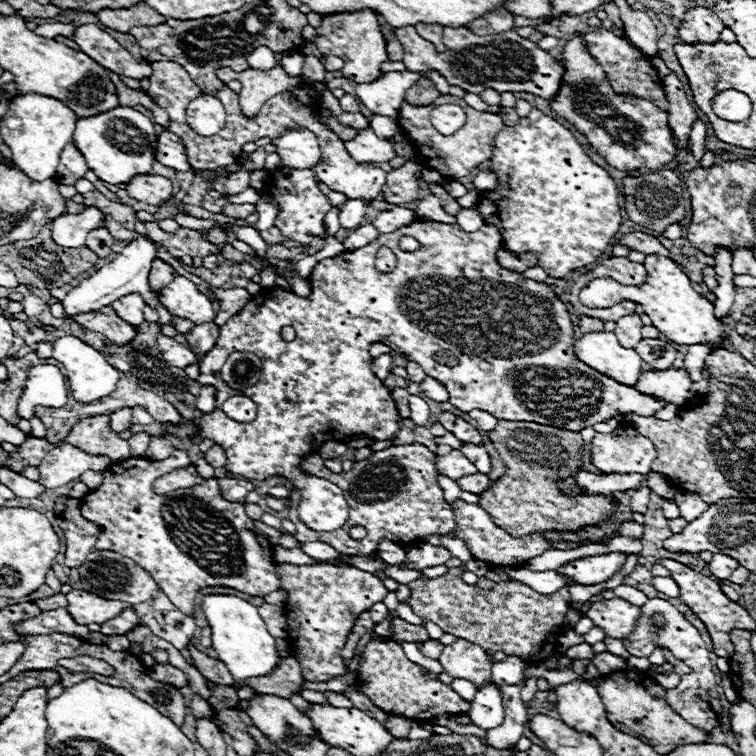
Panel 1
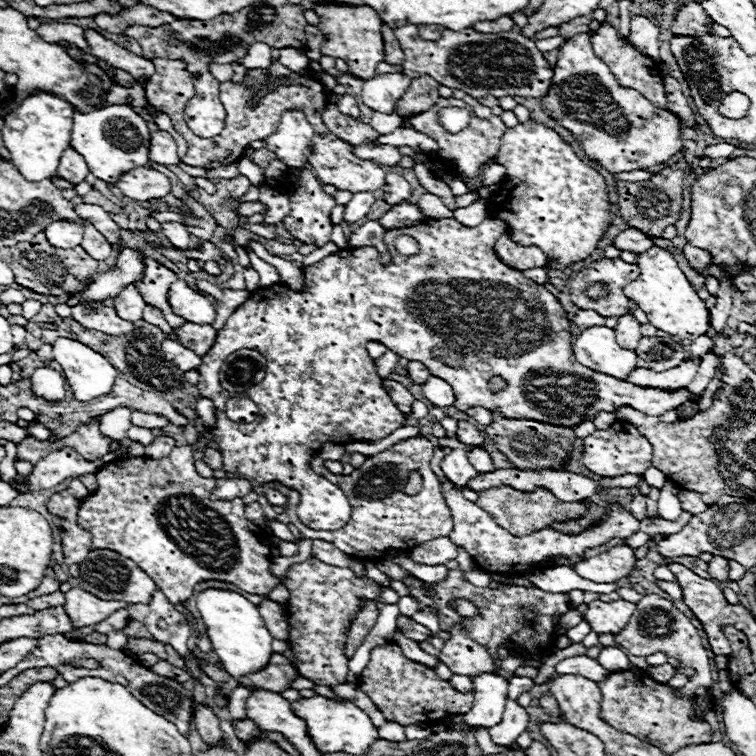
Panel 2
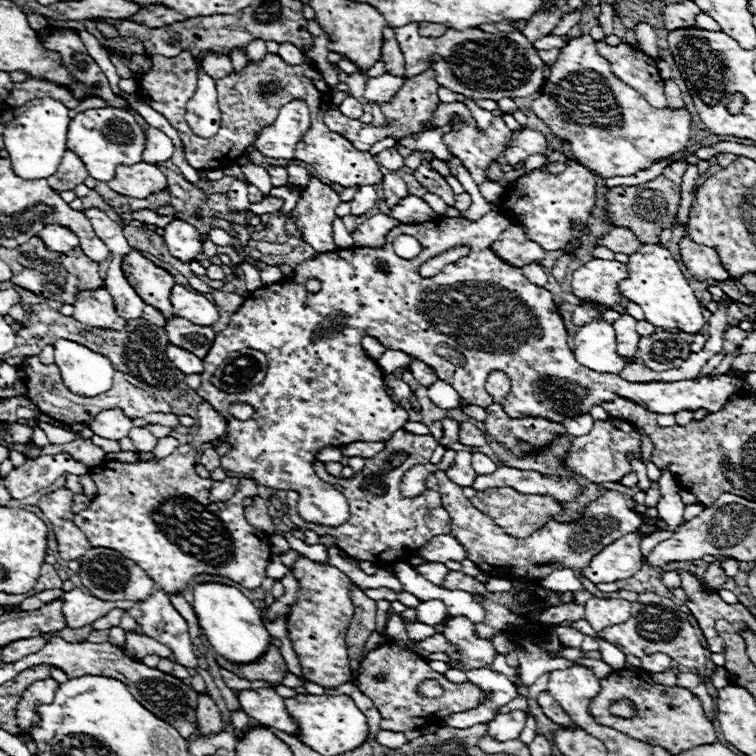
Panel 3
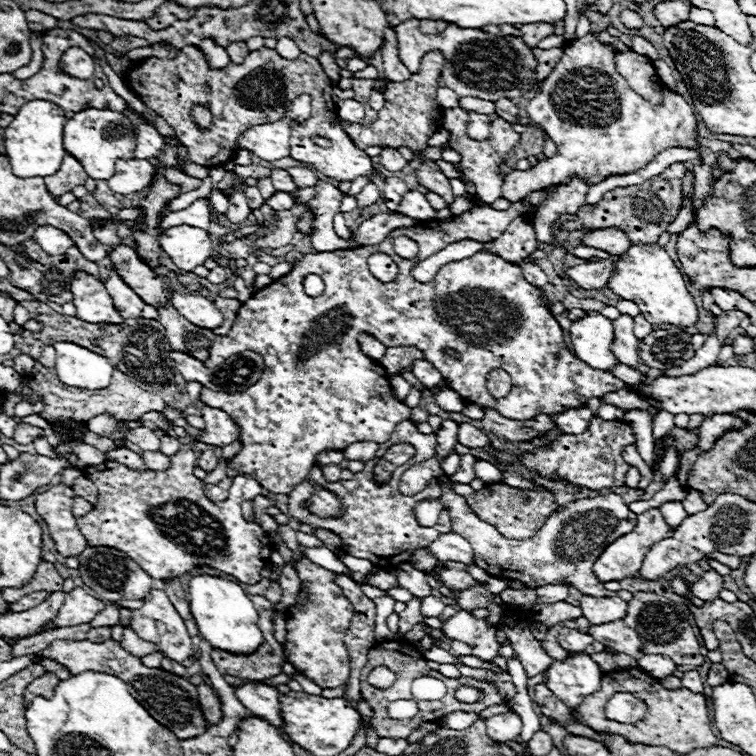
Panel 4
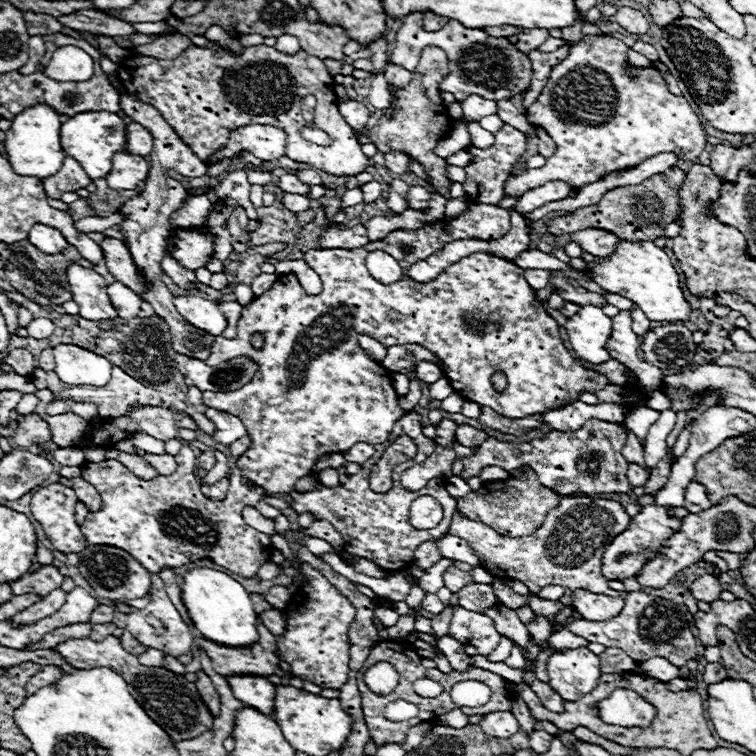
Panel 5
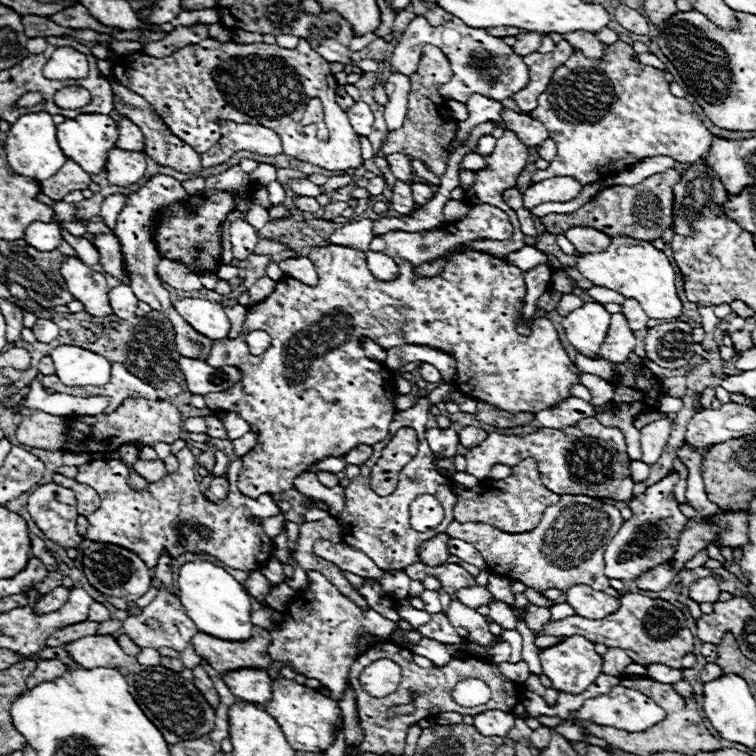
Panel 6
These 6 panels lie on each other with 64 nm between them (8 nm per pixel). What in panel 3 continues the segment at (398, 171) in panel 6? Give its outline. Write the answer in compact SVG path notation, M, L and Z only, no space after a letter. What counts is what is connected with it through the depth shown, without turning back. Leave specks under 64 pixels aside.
M386 148L386 150L382 150L380 154L376 154L376 160L378 160L380 166L386 166L386 168L392 170L392 172L396 172L396 170L400 170L400 168L404 166L404 158L398 154L396 148Z

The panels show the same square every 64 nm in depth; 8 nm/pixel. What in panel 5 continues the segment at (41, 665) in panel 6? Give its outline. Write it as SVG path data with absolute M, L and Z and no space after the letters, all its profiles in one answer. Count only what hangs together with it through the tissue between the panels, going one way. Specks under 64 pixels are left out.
M54 664L42 666L40 672L34 674L32 680L26 684L26 692L28 692L28 696L30 696L30 694L34 694L38 688L48 686L48 684L54 684L54 682L60 680L60 678L62 678L62 670L60 670L58 666L54 666Z

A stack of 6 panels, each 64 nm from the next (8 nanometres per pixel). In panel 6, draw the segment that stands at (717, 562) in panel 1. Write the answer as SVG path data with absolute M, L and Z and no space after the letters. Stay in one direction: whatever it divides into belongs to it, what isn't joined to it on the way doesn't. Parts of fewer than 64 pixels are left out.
M702 578L702 580L696 580L692 586L690 586L690 598L698 604L702 602L716 602L720 594L720 588L718 588L718 582L714 578Z

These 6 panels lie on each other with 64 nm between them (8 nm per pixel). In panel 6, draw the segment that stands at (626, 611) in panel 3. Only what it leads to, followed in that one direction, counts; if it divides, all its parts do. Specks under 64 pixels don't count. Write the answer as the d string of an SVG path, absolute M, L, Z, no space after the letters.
M576 584L566 590L566 604L570 604L576 614L598 620L598 618L604 618L604 616L616 612L620 606L620 600L614 596L608 596L604 592L592 590L590 586Z

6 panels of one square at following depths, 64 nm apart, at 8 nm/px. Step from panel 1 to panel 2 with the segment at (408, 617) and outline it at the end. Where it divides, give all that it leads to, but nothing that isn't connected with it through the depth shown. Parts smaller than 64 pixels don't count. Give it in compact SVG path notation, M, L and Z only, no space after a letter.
M402 596L402 598L398 600L398 606L400 606L402 616L410 616L410 618L412 618L412 614L418 610L418 602L416 602L412 596Z

